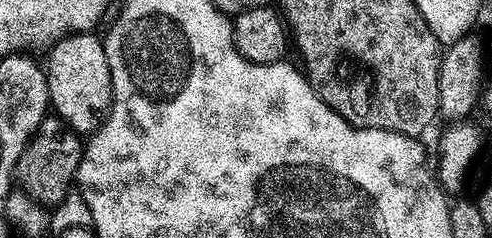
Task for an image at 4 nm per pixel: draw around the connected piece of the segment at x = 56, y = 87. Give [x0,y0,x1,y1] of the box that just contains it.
[46,33,111,133]

